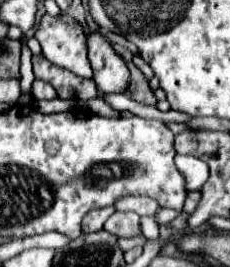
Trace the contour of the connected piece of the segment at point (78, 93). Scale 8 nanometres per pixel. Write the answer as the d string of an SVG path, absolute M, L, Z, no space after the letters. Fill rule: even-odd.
M42 55L32 57L33 72L36 79L50 83L60 99L74 99L74 101L90 101L98 97L96 83L92 79L80 79L78 75L72 75L70 71L64 71Z

